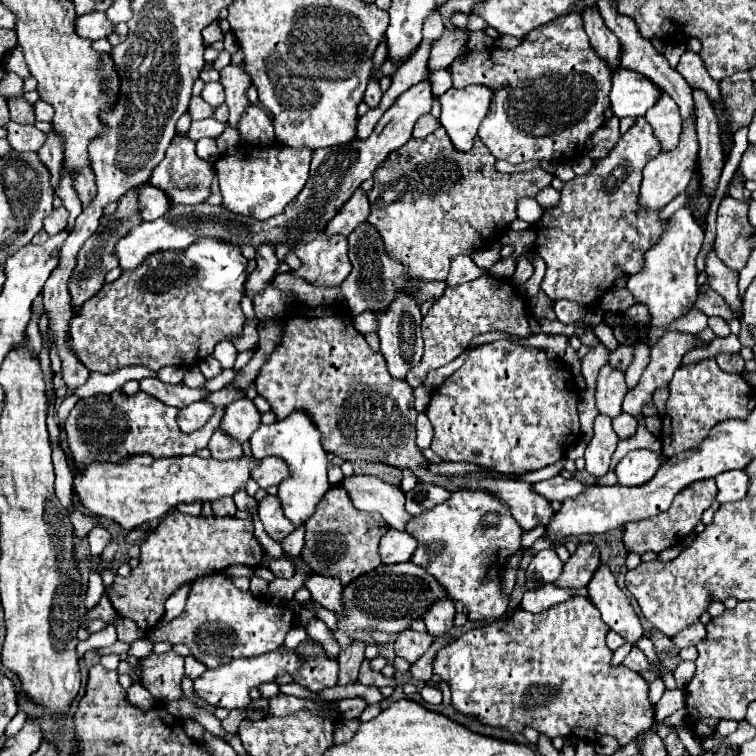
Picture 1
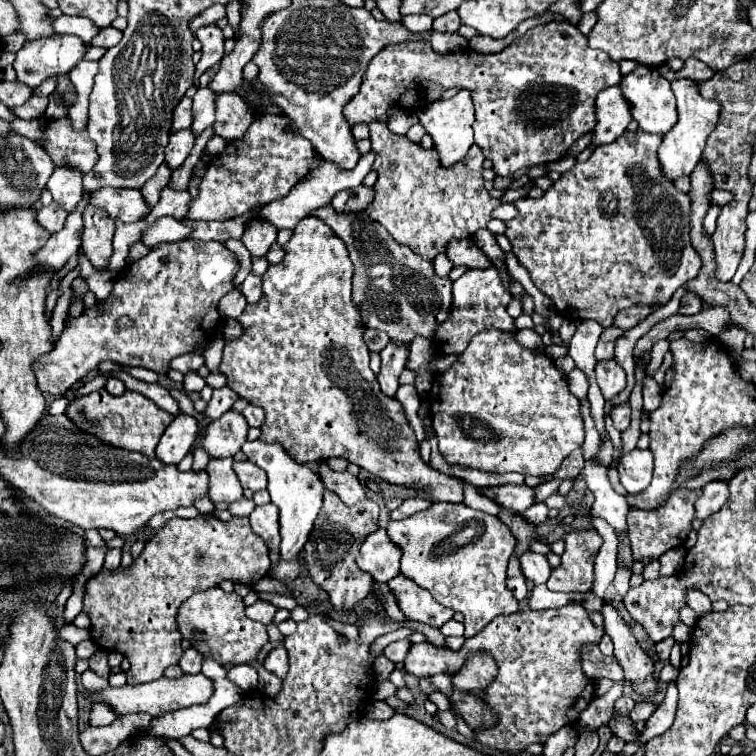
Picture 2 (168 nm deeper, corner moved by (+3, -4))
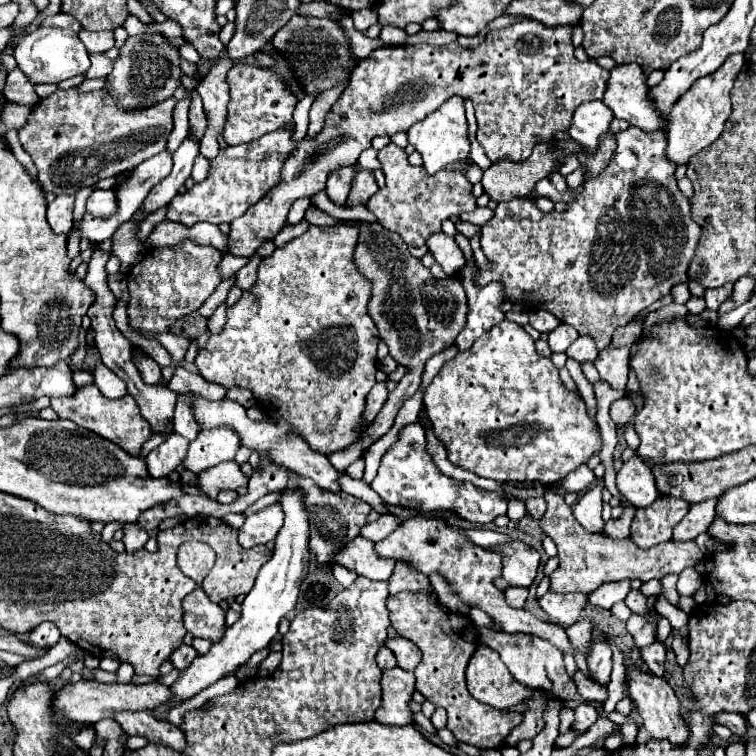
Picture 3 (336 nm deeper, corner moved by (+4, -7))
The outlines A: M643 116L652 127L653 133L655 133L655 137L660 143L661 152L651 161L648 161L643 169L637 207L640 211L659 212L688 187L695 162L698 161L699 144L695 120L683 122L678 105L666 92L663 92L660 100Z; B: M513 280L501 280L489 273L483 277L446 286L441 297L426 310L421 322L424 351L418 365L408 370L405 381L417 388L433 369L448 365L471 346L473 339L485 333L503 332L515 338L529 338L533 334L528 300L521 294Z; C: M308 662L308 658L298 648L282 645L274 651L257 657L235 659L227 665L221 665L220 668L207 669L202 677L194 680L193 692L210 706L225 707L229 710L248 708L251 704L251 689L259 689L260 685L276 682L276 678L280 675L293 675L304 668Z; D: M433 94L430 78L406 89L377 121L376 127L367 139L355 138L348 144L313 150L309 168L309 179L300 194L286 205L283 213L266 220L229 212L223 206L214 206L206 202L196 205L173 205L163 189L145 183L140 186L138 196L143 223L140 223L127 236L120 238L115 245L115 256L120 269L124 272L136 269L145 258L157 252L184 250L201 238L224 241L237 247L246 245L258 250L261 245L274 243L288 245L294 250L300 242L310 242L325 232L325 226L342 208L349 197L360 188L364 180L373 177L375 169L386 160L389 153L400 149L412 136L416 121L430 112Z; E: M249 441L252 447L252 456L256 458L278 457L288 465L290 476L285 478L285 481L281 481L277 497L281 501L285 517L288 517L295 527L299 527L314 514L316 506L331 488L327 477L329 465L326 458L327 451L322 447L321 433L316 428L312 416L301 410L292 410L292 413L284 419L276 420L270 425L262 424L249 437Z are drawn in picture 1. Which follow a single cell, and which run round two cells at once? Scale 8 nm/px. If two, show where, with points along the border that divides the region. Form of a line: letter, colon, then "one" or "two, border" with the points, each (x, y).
A: two, border (683, 122), (677, 145), (671, 150), (661, 151)
B: one
C: one
D: two, border (173, 206), (158, 218), (143, 221)
E: one

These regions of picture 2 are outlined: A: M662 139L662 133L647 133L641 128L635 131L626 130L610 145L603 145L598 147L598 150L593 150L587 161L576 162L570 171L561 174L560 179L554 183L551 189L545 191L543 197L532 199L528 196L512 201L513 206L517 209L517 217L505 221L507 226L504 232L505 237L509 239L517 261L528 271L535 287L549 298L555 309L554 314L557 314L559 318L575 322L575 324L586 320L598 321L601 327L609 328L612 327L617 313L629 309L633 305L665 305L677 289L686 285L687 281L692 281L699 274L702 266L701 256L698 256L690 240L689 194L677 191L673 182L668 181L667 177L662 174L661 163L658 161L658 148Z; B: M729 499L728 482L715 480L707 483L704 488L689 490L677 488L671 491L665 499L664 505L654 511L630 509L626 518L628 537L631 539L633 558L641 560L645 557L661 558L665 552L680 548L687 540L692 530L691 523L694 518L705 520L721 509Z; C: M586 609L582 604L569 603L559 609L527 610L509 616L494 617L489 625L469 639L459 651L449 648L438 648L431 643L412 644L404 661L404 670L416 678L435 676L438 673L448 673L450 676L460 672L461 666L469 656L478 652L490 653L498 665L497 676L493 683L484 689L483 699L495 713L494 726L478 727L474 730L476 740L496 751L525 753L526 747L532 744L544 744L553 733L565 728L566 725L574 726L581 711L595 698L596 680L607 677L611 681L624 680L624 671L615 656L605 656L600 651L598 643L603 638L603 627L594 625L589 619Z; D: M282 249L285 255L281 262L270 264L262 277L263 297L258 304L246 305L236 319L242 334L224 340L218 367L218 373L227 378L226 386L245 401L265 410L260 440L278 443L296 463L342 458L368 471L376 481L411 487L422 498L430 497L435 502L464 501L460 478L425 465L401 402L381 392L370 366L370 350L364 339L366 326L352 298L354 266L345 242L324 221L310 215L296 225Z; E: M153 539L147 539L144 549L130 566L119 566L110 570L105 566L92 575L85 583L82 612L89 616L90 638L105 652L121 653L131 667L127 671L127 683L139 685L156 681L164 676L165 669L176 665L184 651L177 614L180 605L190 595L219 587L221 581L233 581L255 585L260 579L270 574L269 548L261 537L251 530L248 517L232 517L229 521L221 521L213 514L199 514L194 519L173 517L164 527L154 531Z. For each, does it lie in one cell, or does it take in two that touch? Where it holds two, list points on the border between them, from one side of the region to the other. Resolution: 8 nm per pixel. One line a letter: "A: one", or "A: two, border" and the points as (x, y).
A: one
B: two, border (702, 488), (692, 504), (695, 517)
C: two, border (597, 644), (583, 644), (579, 648), (581, 667), (594, 682)
D: one
E: one

